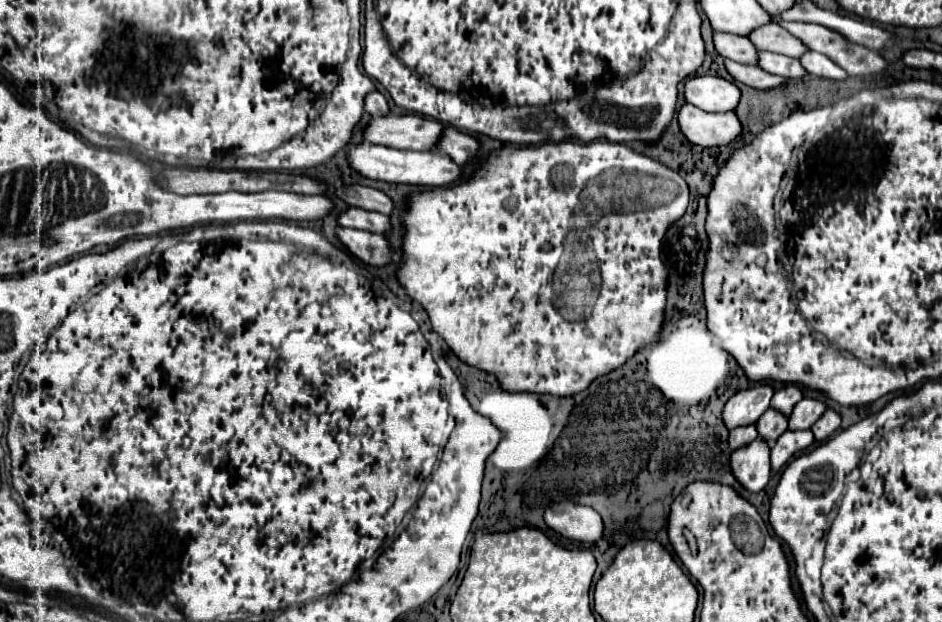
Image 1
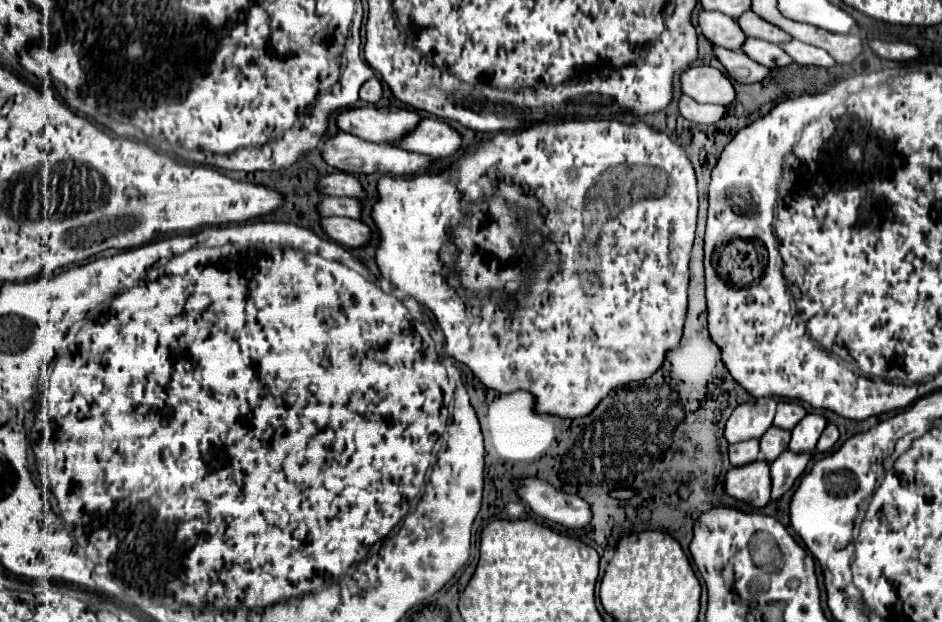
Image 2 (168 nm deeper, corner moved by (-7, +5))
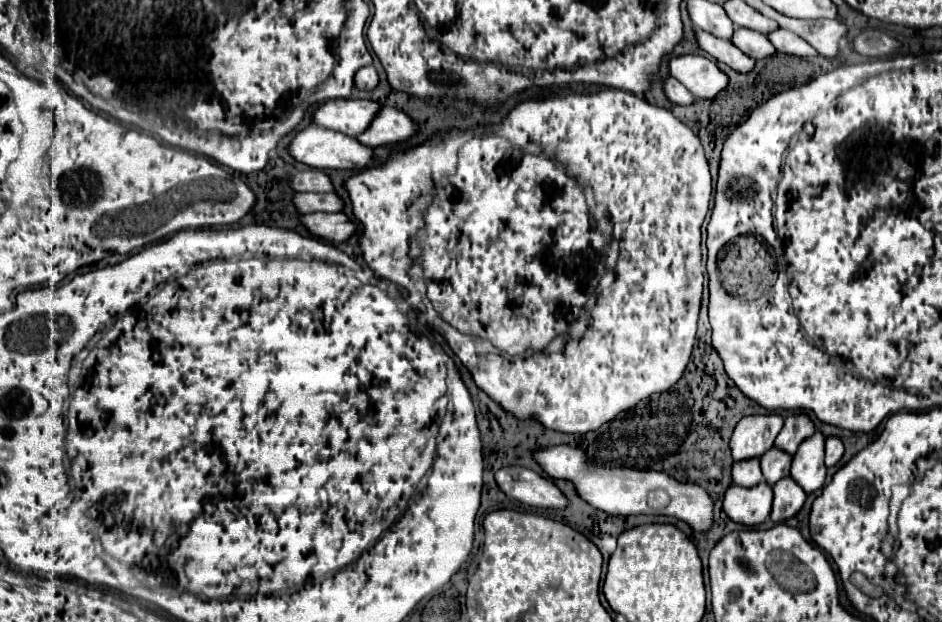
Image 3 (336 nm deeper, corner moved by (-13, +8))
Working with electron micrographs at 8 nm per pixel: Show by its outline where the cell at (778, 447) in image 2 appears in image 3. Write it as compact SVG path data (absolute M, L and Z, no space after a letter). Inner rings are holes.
M768 449L768 453L764 453L760 457L760 463L762 463L762 473L766 477L766 481L770 485L774 485L780 477L786 477L790 473L790 461L792 461L792 455L782 451L782 449Z

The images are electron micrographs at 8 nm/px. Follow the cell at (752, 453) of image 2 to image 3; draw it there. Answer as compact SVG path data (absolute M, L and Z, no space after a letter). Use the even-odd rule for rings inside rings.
M750 457L742 461L734 461L732 465L732 477L736 485L756 485L756 481L762 481L762 471L760 471L760 459Z

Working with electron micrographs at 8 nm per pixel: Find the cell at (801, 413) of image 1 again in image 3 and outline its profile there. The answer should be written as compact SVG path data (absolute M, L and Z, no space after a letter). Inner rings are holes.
M816 431L812 437L804 439L794 453L792 459L792 479L806 489L806 493L812 493L824 485L826 479L826 465L824 465L824 433Z

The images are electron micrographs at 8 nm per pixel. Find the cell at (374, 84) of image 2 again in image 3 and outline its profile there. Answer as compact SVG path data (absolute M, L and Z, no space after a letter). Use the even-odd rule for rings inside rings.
M368 65L368 67L362 67L362 69L356 73L354 81L356 81L356 87L358 87L360 91L372 91L372 89L378 87L380 77L378 77L376 69L374 69L372 65Z

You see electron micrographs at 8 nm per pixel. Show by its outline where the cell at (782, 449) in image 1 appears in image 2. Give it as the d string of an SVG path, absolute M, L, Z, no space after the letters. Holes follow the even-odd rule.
M784 450L782 456L778 460L774 460L774 464L770 464L774 502L778 502L794 486L794 482L804 474L808 462L810 462L810 456L792 454L790 450Z

